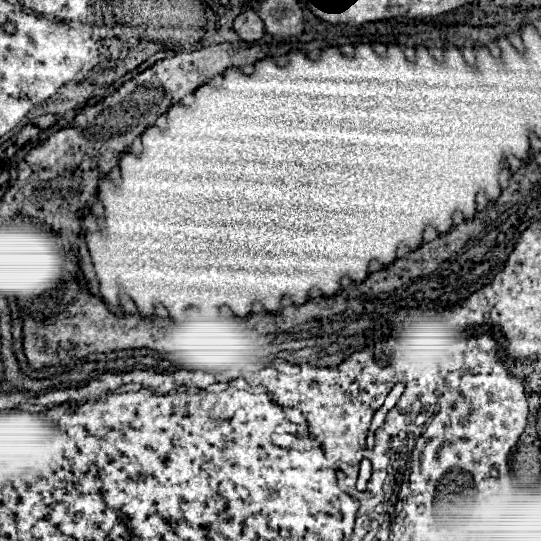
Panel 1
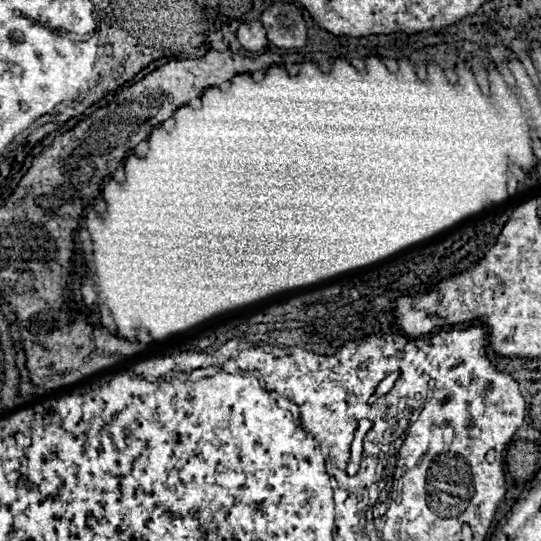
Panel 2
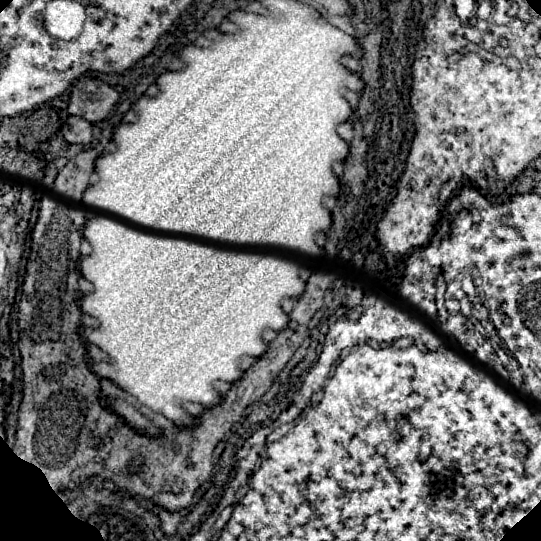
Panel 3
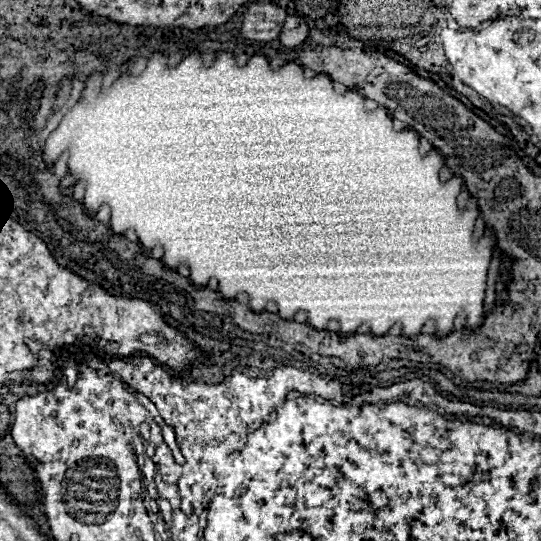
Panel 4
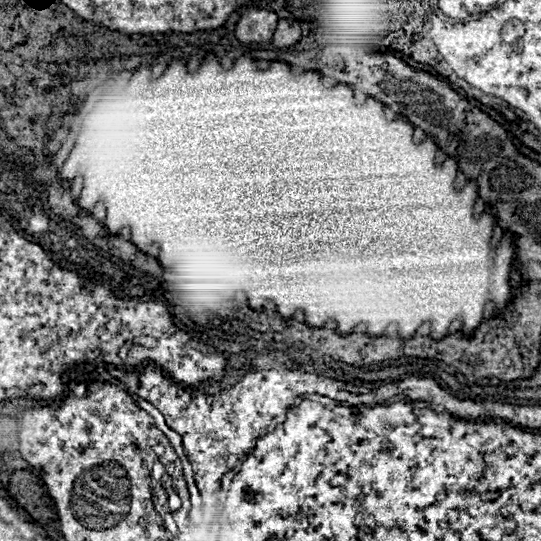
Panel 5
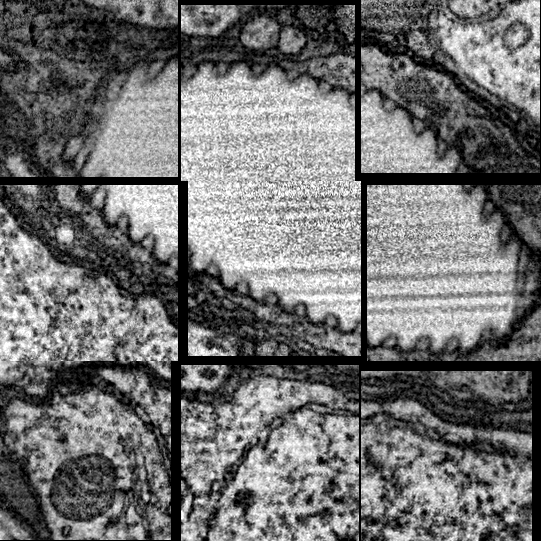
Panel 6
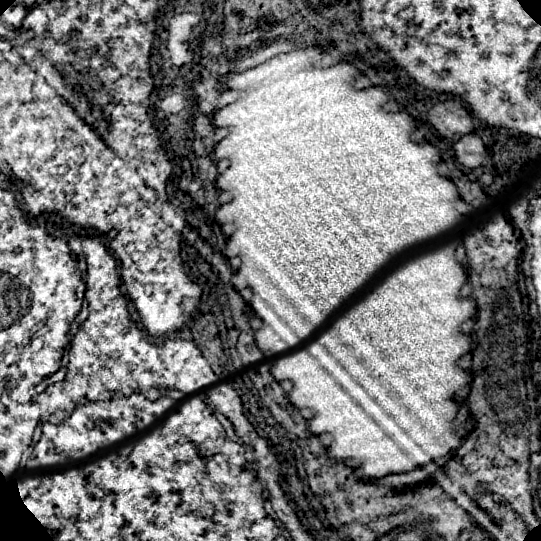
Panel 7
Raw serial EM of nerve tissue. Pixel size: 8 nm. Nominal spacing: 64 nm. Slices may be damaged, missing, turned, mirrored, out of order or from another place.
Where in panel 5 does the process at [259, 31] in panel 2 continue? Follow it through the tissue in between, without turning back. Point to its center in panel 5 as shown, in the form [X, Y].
[288, 33]

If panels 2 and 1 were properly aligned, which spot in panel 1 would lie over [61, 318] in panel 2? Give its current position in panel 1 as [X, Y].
[55, 304]

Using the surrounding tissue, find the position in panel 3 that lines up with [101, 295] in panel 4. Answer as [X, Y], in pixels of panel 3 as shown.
[399, 184]

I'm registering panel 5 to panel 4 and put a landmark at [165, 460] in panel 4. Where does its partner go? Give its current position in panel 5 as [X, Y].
[172, 464]

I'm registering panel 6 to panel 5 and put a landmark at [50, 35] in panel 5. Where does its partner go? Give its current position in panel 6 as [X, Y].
[56, 23]

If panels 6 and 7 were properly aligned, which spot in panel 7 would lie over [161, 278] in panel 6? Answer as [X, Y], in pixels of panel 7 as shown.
[200, 204]

